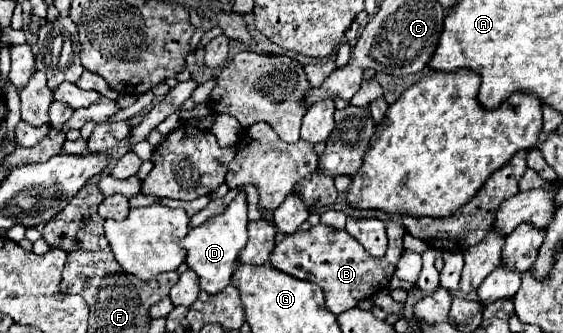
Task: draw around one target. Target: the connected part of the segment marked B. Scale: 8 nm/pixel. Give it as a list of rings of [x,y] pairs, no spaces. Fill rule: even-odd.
[[[387,221],[387,237],[389,237],[389,249],[381,259],[375,259],[359,247],[359,241],[355,241],[347,231],[337,231],[327,225],[313,225],[309,231],[297,231],[295,235],[281,237],[271,251],[271,267],[303,281],[317,283],[327,301],[327,309],[335,315],[349,311],[357,307],[361,299],[369,299],[375,293],[383,291],[387,283],[391,281],[395,273],[395,265],[399,257],[403,255],[403,235],[405,229],[395,221]]]

